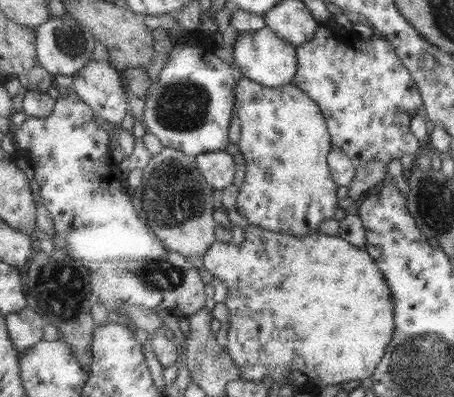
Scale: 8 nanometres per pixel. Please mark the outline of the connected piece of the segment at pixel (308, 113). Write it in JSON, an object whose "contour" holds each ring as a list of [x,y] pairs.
{"contour":[[[243,77],[235,87],[235,111],[240,127],[236,145],[245,160],[245,173],[233,209],[245,217],[249,225],[294,236],[319,232],[319,223],[338,218],[341,210],[335,196],[337,185],[333,183],[327,166],[331,142],[317,104],[292,84],[271,89]]]}

